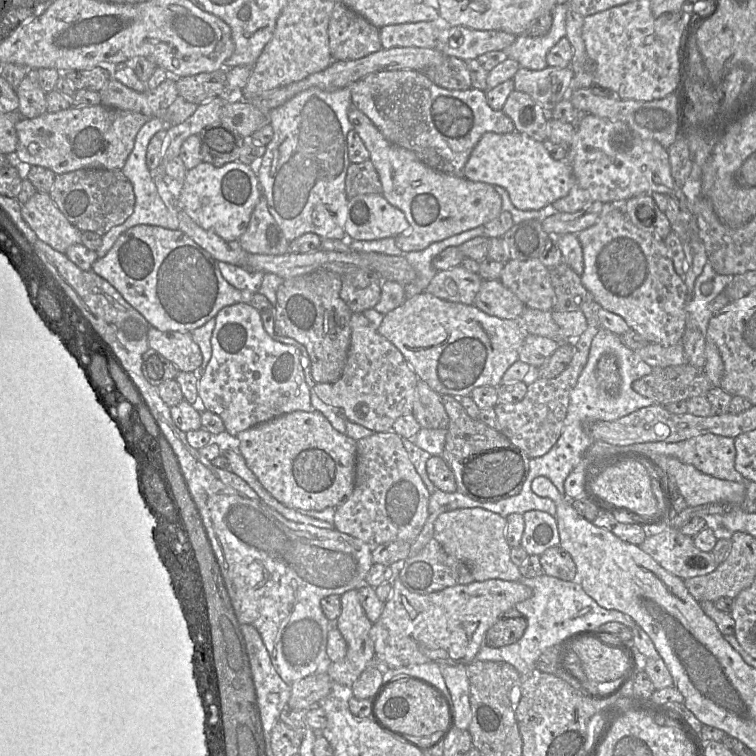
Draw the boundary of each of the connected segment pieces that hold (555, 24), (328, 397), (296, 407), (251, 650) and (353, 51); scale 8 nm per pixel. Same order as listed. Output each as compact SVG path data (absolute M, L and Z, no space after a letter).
M566 4L555 5L549 32L541 37L529 37L525 34L517 36L514 43L503 50L507 58L517 61L520 68L535 71L546 68L547 53L566 36L566 11Z
M352 313L350 319L351 337L346 364L341 377L334 383L315 384L313 392L325 404L343 410L353 423L373 432L392 430L396 419L412 414L416 386L419 378L407 363L401 352L375 329L362 313Z
M240 302L222 308L215 317L211 336L211 359L198 381L198 396L207 411L218 415L225 431L231 436L281 415L294 411L312 412L310 389L305 382L300 351L292 346L273 340L265 331L260 311Z
M241 624L240 630L250 660L257 703L265 734L265 744L268 744L268 742L271 742L272 729L279 721L282 710L288 707L291 686L280 677L273 666L258 630L248 624Z
M342 3L332 12L328 35L333 61L360 59L382 49L379 29Z

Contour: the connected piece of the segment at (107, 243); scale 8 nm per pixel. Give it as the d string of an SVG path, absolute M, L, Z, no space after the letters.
M153 117L146 122L136 135L133 150L129 154L124 167L121 169L123 174L129 179L133 186L135 194L135 206L132 215L120 225L111 228L102 236L101 246L96 250L99 258L104 257L111 249L118 237L127 231L129 228L136 225L151 225L162 228L177 230L179 227L179 220L177 217L177 203L175 200L168 200L164 195L161 183L155 177L146 163L146 153L148 144L151 138L160 130L165 129L165 124L160 117Z

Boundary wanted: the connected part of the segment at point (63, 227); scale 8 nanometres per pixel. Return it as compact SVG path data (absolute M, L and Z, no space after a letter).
M36 192L22 204L21 214L38 239L60 253L82 241L82 232L66 219L49 193Z

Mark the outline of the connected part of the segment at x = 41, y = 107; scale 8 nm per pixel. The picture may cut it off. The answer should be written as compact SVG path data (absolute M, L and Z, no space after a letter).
M29 70L16 88L19 99L18 111L23 118L35 118L47 111L47 93L41 89L38 83L37 70Z

